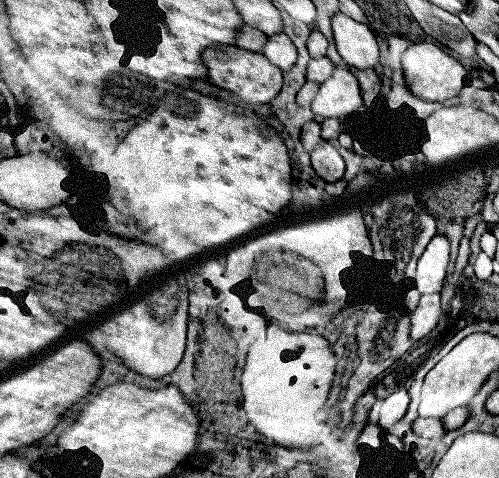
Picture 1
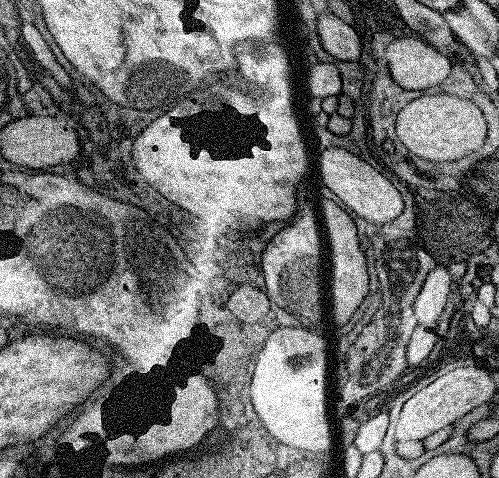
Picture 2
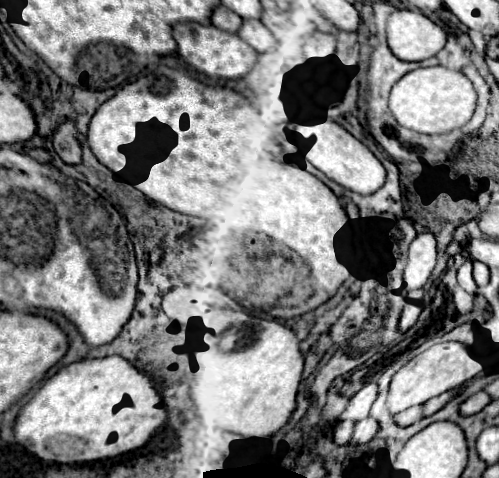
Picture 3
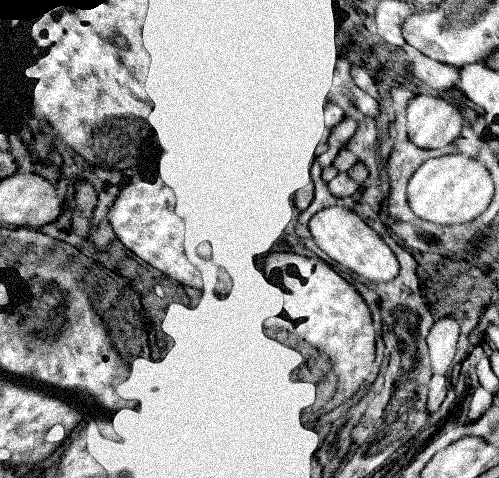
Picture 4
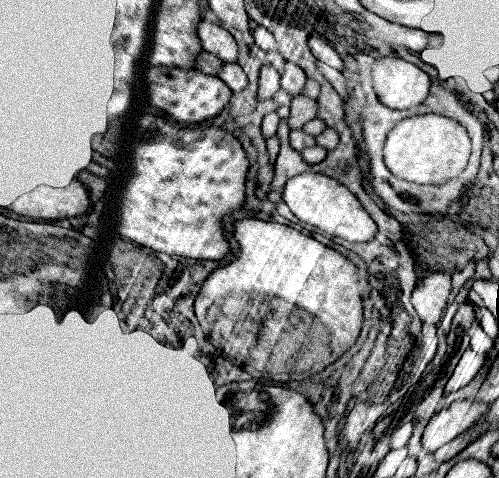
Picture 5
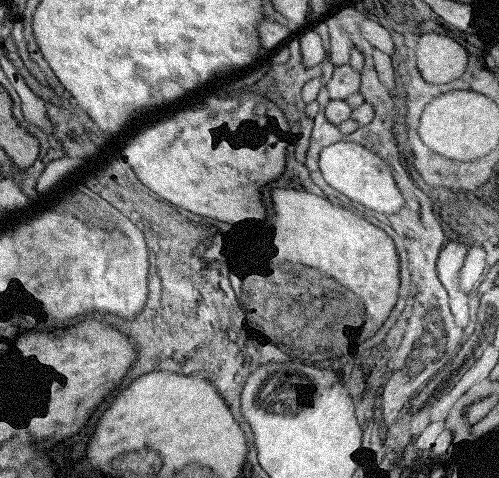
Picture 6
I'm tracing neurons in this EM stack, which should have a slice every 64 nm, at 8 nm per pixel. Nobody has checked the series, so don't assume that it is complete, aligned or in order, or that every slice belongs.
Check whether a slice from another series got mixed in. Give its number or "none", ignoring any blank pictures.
none

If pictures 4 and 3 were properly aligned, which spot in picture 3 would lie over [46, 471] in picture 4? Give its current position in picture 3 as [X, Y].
[11, 424]

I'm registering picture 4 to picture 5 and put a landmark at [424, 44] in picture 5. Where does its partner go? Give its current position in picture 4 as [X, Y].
[462, 80]

